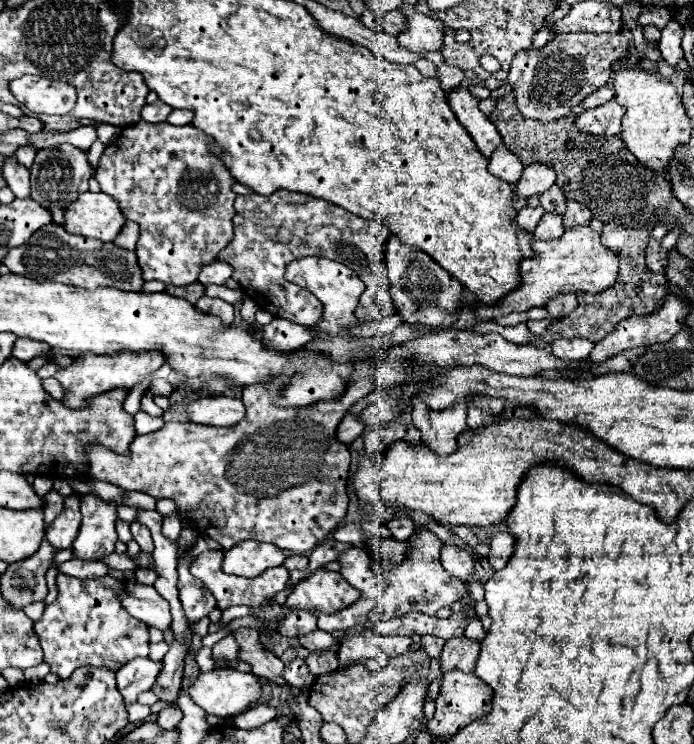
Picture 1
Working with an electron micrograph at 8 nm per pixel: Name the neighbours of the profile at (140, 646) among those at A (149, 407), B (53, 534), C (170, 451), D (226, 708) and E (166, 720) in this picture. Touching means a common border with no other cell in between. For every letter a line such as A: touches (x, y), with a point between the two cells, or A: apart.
A: apart
B: apart
C: apart
D: apart
E: apart

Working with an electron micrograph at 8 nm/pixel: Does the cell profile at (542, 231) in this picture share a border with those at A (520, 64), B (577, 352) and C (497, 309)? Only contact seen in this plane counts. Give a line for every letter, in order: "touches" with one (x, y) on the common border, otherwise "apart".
A: apart
B: apart
C: touches (550, 239)

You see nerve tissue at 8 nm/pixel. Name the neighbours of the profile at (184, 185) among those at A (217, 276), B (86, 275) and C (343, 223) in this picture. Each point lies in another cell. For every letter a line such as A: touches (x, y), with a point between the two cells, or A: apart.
A: touches (203, 266)
B: touches (139, 265)
C: touches (232, 227)

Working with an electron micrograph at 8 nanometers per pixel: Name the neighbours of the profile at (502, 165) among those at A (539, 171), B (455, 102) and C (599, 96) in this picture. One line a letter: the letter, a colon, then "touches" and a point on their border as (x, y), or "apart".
A: touches (520, 176)
B: touches (495, 149)
C: apart

